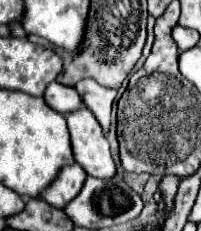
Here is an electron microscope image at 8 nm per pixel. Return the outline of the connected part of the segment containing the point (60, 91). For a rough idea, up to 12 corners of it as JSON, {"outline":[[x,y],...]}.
{"outline":[[52,81],[44,101],[68,115],[84,107],[74,87]]}

